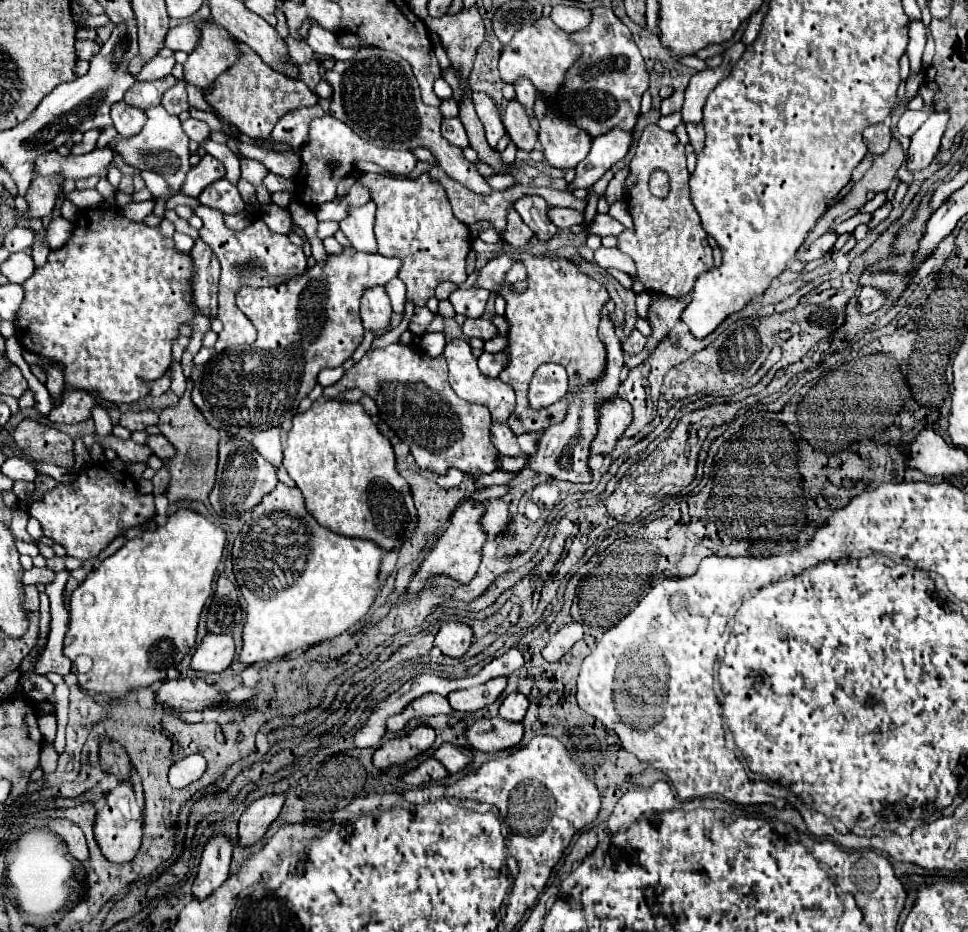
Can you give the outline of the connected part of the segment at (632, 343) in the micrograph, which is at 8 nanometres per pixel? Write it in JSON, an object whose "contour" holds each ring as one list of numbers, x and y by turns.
{"contour":[[634,331,628,341,622,343,622,349,624,353,630,353,630,355,636,355,640,351,644,351,644,345,646,345,646,337,640,333,640,331]]}

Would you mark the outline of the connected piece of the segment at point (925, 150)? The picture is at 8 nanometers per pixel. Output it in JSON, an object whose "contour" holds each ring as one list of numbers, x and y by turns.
{"contour":[[934,111,926,119,926,123,910,137,912,141,910,141,910,147,906,153,906,159,908,159,906,167,910,173,922,171,932,163,932,159,940,151,940,139,944,135,946,123,948,123,948,113]]}

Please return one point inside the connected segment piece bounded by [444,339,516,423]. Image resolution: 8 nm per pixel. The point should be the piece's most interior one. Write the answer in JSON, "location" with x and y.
{"location":[465,377]}

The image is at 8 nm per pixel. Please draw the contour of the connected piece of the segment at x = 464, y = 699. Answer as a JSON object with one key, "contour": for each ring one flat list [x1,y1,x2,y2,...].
{"contour":[[496,677,484,685,478,685,478,687,472,687,472,689,462,689,462,691,452,691,448,695,448,701,452,705,452,709,456,711,462,711,462,713,468,713,468,711,478,711,478,709,484,709,486,705,494,703,500,693,504,691,506,687,506,679,502,677]]}

